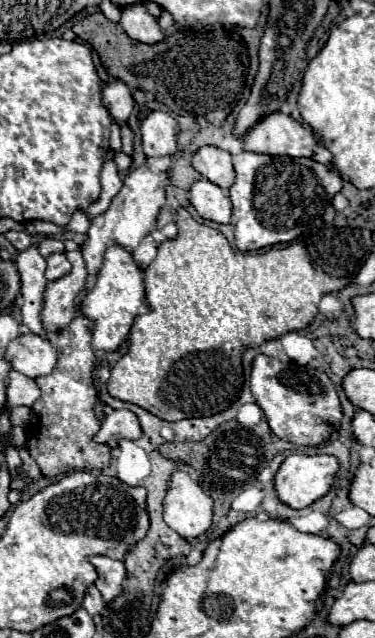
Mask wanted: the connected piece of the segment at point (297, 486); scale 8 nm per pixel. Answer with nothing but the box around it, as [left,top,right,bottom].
[275,454,339,508]

